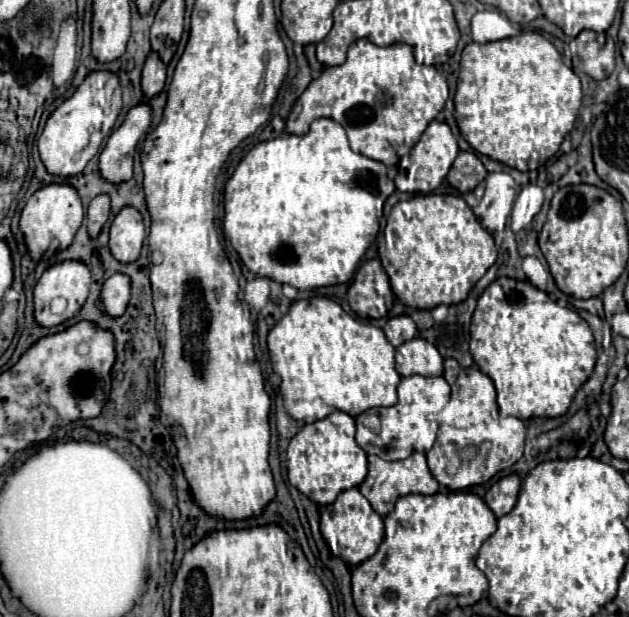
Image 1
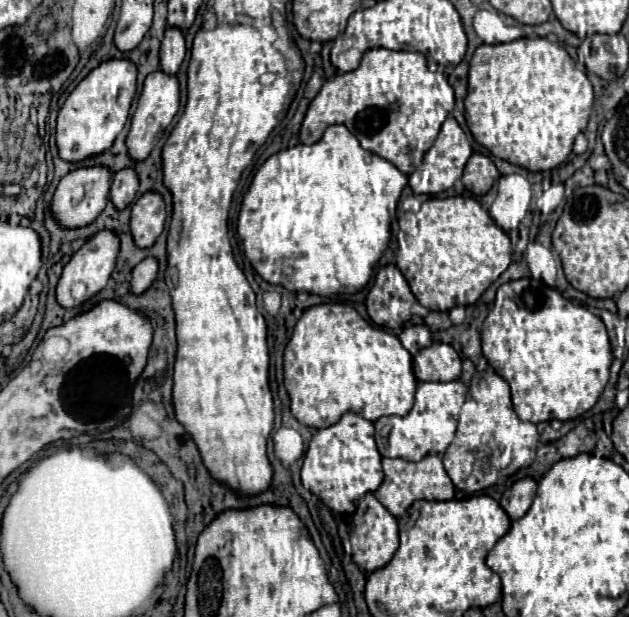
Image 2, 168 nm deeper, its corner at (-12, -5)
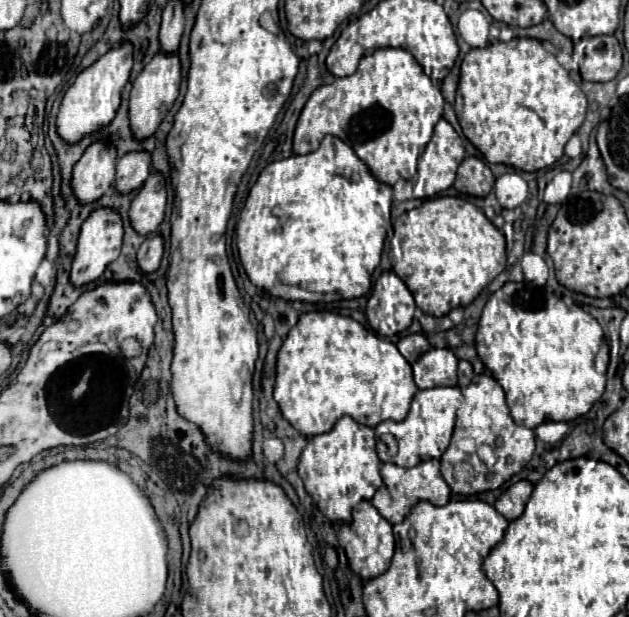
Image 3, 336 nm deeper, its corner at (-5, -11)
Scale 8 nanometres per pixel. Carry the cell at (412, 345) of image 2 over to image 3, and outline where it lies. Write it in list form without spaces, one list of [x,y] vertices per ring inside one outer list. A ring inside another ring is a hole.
[[[407,334],[397,342],[397,350],[403,354],[403,358],[413,364],[419,356],[423,356],[429,350],[429,342],[423,334]]]

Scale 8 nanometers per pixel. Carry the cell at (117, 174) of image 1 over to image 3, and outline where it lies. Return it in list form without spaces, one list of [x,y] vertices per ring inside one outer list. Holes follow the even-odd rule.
[[[157,54],[145,68],[143,72],[135,78],[133,88],[131,88],[131,98],[129,98],[129,124],[131,124],[131,134],[135,140],[145,140],[155,134],[171,106],[175,104],[179,96],[179,84],[181,84],[181,64],[177,56],[165,56]]]

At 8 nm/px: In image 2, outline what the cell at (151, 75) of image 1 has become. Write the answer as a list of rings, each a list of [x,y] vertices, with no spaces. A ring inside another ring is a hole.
[[[168,26],[160,48],[160,70],[168,70],[168,74],[176,74],[184,56],[186,56],[186,44],[182,30],[176,26]]]

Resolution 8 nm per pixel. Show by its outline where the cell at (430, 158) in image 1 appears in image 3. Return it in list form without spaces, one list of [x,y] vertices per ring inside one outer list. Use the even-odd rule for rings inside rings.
[[[439,120],[431,142],[419,156],[417,174],[413,178],[415,198],[433,198],[455,182],[455,172],[465,158],[459,134],[447,120]]]

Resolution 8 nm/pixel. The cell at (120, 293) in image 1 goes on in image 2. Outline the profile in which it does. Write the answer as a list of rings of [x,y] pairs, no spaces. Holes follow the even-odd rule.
[[[154,256],[144,258],[134,270],[132,270],[132,280],[130,280],[130,288],[132,292],[140,294],[140,290],[146,290],[158,276],[158,260]]]

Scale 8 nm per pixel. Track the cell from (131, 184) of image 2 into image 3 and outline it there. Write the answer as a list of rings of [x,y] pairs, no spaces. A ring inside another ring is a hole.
[[[131,152],[125,154],[117,162],[117,176],[115,176],[115,190],[117,194],[129,194],[139,190],[141,184],[149,176],[149,154],[145,152]]]

